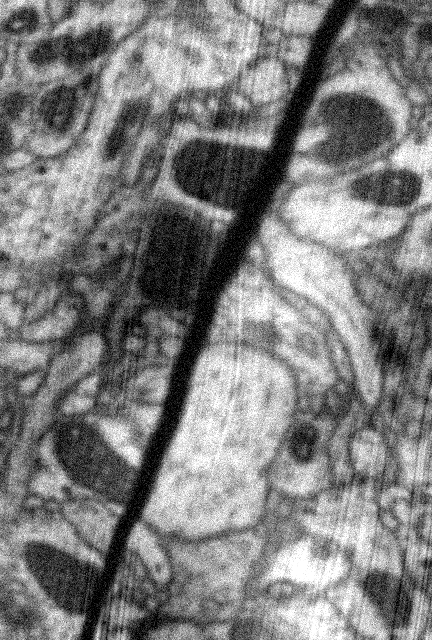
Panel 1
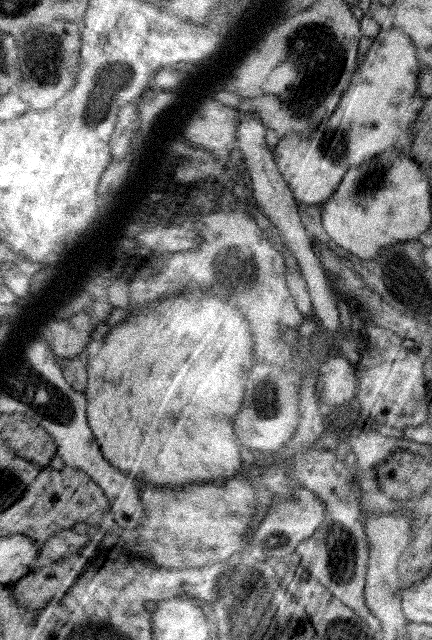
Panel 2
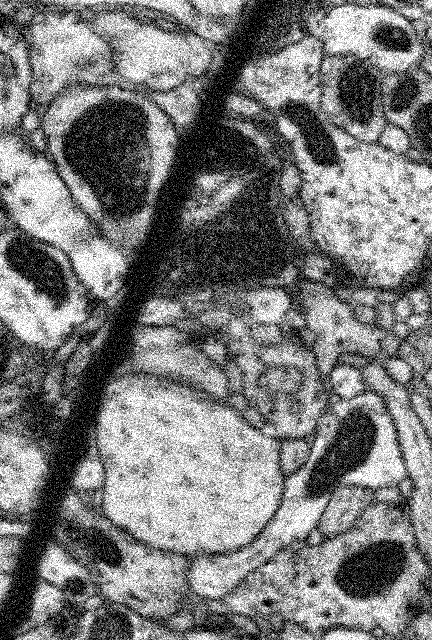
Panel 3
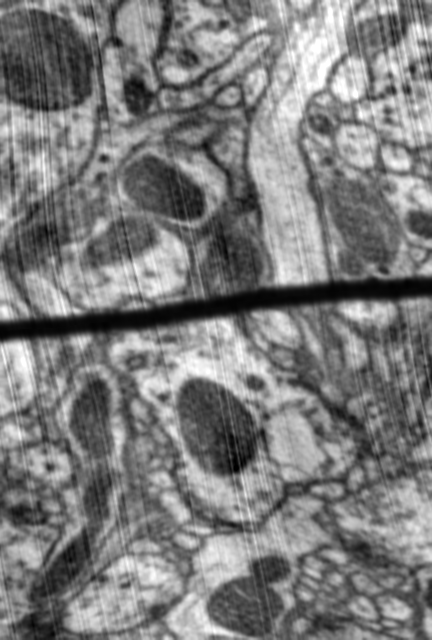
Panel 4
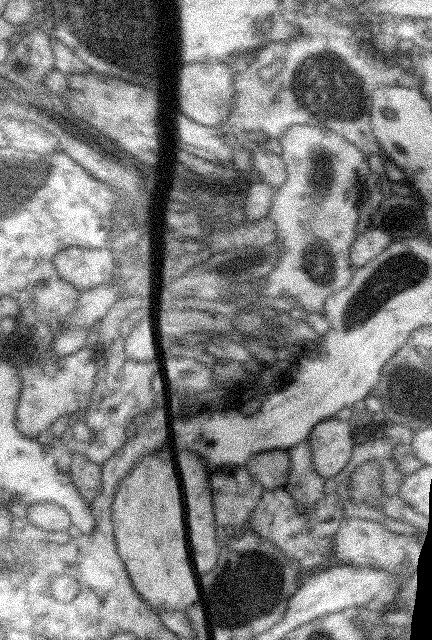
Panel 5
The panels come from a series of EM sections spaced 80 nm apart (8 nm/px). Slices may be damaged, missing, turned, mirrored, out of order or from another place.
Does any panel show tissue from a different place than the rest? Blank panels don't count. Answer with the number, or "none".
4

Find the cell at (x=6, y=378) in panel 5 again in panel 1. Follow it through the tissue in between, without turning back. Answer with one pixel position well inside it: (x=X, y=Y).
(x=96, y=457)

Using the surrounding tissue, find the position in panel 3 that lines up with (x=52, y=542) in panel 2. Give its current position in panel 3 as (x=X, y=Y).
(x=299, y=629)

